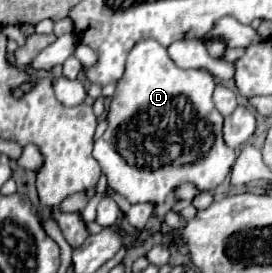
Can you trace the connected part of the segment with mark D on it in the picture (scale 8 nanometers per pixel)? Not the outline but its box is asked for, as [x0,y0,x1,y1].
[93,40,235,206]

